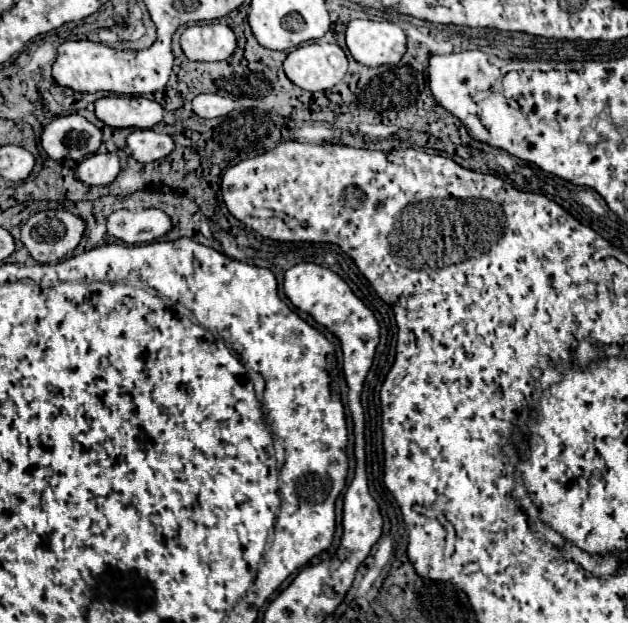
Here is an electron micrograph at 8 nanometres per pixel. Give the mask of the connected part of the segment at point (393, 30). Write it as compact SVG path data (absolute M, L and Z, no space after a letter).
M352 19L346 27L346 45L366 67L395 67L406 53L406 35L392 21Z

